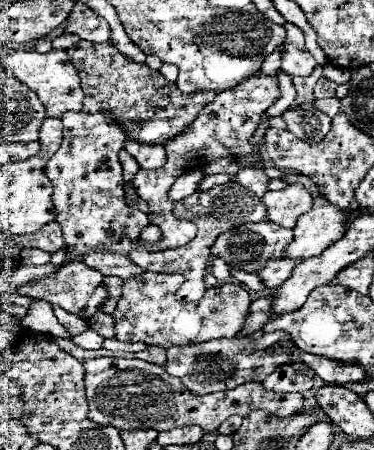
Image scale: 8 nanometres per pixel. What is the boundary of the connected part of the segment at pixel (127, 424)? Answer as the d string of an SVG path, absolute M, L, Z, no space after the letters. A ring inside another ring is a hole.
M93 358L81 362L85 368L85 392L89 400L89 418L101 426L115 426L117 430L171 430L181 426L197 424L205 432L219 428L223 420L233 414L247 416L253 410L267 410L279 418L291 418L305 412L305 398L301 394L279 394L267 392L263 384L247 382L233 390L215 394L191 394L179 378L169 376L163 366L149 364L145 360L127 358Z

